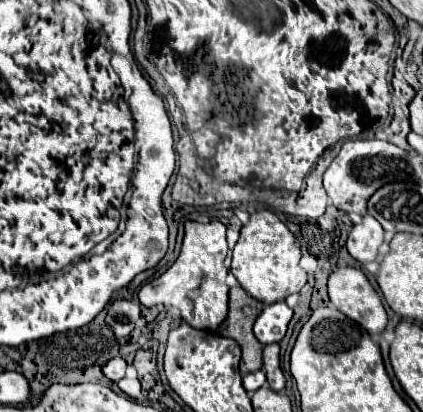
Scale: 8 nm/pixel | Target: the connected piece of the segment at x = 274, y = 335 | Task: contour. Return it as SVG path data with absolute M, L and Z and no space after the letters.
M275 302L265 306L259 318L255 320L255 328L253 328L257 340L261 344L281 342L287 332L287 324L291 316L293 316L293 310L285 302Z

